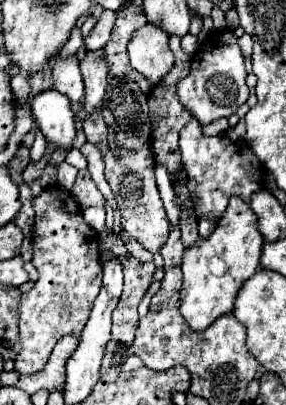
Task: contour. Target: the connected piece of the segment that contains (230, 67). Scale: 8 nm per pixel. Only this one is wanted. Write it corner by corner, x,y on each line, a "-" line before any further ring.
223,29
213,33
191,59
191,71
185,79
177,83
177,95
181,103
191,111
191,115
207,125
219,117
233,115
249,97
249,87
245,83
247,71
243,65
243,55
237,45
237,37
231,29

